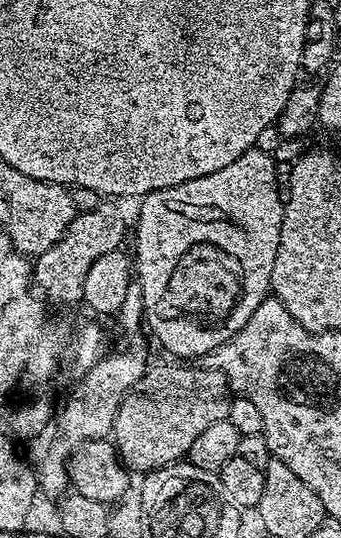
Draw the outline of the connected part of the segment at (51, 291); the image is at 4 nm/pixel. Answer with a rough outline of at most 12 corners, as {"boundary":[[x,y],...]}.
{"boundary":[[115,203],[78,212],[34,260],[48,304],[78,304],[93,261],[120,250]]}

